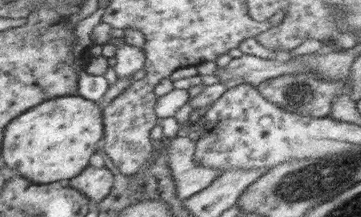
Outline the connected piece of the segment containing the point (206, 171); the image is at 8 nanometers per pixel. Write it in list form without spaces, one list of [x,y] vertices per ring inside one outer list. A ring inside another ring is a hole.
[[[173,137],[167,141],[165,149],[168,155],[168,166],[171,168],[172,177],[177,190],[177,197],[183,200],[209,187],[211,183],[225,173],[221,169],[198,165],[194,159],[197,141],[189,137]]]

